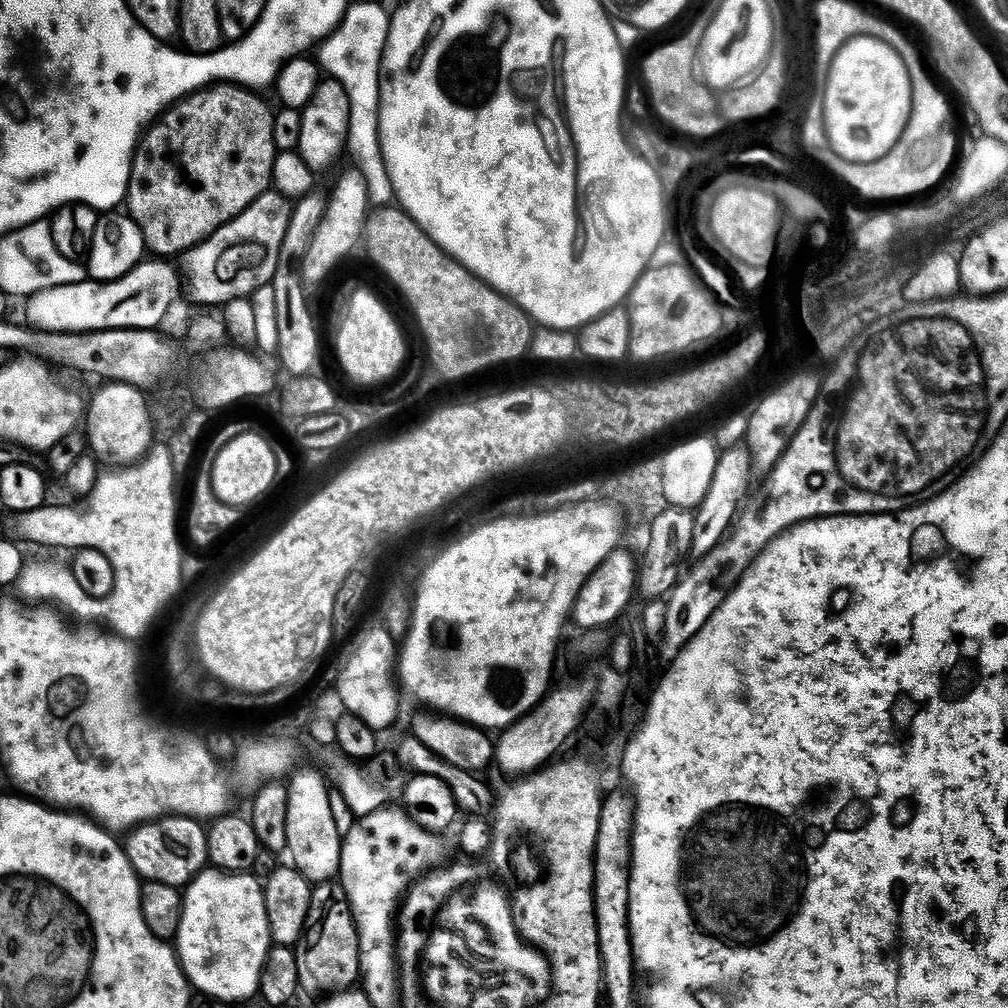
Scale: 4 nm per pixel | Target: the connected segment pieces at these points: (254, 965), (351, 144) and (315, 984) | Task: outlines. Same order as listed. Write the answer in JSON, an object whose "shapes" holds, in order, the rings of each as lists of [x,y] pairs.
{"shapes":[[[[205,870],[187,885],[184,892],[184,913],[182,914],[182,926],[178,937],[178,955],[180,958],[180,967],[184,969],[185,976],[188,977],[189,985],[197,993],[205,992],[208,998],[212,1000],[222,1000],[231,1002],[231,1000],[248,1000],[251,996],[255,997],[260,991],[260,975],[262,974],[262,966],[268,957],[269,948],[273,947],[272,935],[270,934],[270,926],[266,918],[266,902],[264,901],[264,886],[258,879],[255,880],[252,874],[233,874],[231,872],[221,872],[219,870]]],[[[353,3],[335,32],[319,45],[318,63],[331,79],[336,80],[350,98],[350,130],[346,145],[347,155],[352,155],[355,171],[360,172],[366,184],[366,190],[380,188],[380,182],[390,182],[390,174],[386,170],[386,162],[382,158],[380,145],[380,82],[382,79],[382,65],[384,62],[384,47],[388,44],[388,25],[390,23],[389,9],[380,4]]],[[[340,882],[318,884],[313,887],[304,936],[294,951],[298,958],[298,982],[305,997],[308,995],[333,998],[342,992],[351,992],[357,987],[361,979],[359,932],[347,894]]]]}

